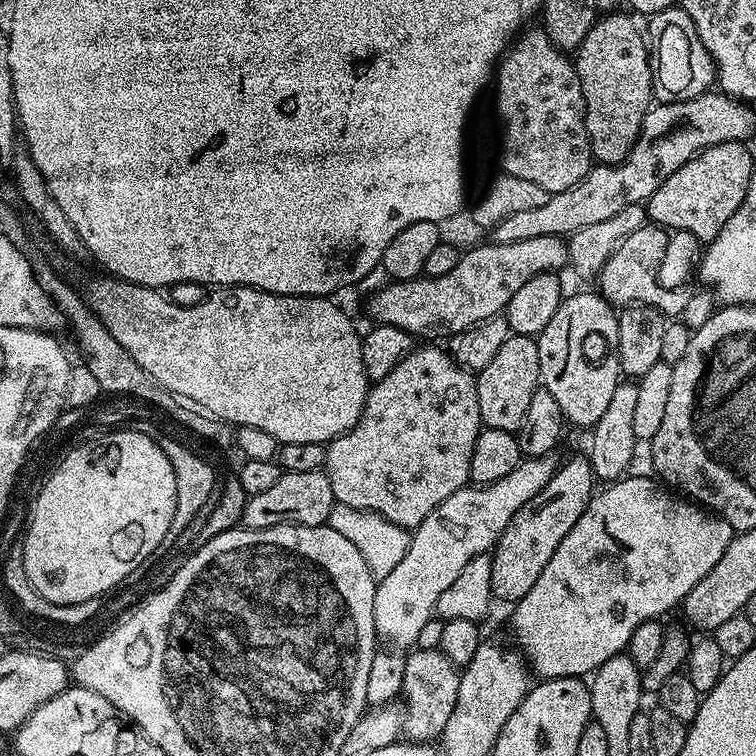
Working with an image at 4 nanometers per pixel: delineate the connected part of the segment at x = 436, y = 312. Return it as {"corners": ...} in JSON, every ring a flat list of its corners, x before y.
{"corners":[[547,236,546,238,530,238,523,242,510,242,509,244,494,244,491,242,485,242,485,244,480,244,477,248,472,248,469,252,465,251,460,257,458,266,454,266,454,270,448,271,446,274,441,276,426,276,419,275,413,280,398,280,395,282,388,282,385,288,380,288,372,297,368,300,368,312,373,316,373,321,376,324,389,324,390,326,398,326,398,330,406,330,413,338,420,338,420,336,425,336,425,341,428,342,440,342,445,338,451,338,454,334,458,334,462,330,467,328,475,328,477,324,480,324,486,318,491,316,499,316,505,311,510,302,510,298,514,298,514,294,518,294,518,289,521,288,526,282,530,282,530,278,535,276,541,276,543,272,555,272,559,273,561,271,560,267,564,268,568,263,568,245,559,236]]}

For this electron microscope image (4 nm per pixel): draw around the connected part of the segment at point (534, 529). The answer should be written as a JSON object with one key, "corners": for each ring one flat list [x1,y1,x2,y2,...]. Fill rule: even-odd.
{"corners":[[587,455,576,456,573,460,568,460,557,467,556,472,510,518,506,530,500,535,500,541,496,544,491,553,492,569,490,570,490,582,492,583,492,594,497,601,509,600,515,602,525,596,538,582,538,574,542,574,542,566,550,562,554,550,558,550,558,545,562,543,562,538,570,534,574,527,574,522,582,518,582,510,592,501,594,495,594,477,592,475,592,462]]}

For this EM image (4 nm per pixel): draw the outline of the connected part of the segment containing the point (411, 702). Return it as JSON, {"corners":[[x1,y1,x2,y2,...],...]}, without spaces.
{"corners":[[416,648,405,655,404,661,406,672,402,693,403,735,412,742,435,741,444,732,450,713,454,711,454,702,458,698,460,672,457,665,452,664,450,658,446,658,446,654,439,648,434,650]]}

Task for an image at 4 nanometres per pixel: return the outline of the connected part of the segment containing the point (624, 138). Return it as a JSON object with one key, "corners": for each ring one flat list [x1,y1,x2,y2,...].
{"corners":[[613,10,601,15,590,26,586,38,582,38,579,48,574,52,576,77,580,79,582,98,584,99,584,125,590,142,592,158,596,164,620,164,628,157,638,138,648,109,654,103,652,94,653,65,650,63,650,48,646,43,646,36,641,25,639,28,635,22,637,23,624,10]]}

